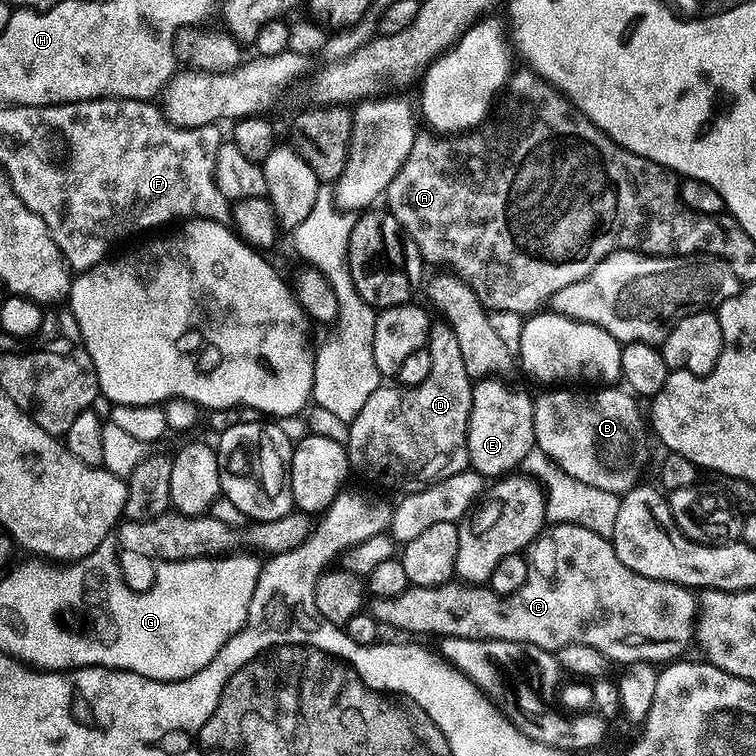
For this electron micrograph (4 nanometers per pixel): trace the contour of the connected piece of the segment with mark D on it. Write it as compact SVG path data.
M443 322L433 323L428 332L427 350L430 354L430 378L413 388L395 386L396 388L387 388L387 386L378 387L374 390L362 410L358 411L357 416L347 425L348 440L346 447L348 449L348 462L353 473L361 472L368 480L377 480L384 488L397 488L397 493L407 494L417 492L423 488L429 488L431 484L442 482L454 474L465 471L469 467L468 463L468 423L470 422L470 406L472 405L472 386L473 377L466 374L466 365L462 363L462 349L458 346L458 338L454 338L454 332L450 330L448 324Z

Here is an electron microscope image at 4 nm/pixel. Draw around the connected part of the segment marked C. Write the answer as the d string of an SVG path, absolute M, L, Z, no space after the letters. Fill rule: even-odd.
M553 524L545 527L542 535L532 541L526 552L526 559L528 561L526 582L522 586L522 590L518 590L512 596L499 596L498 594L494 594L491 588L487 586L467 586L462 582L449 582L442 586L430 586L429 588L414 588L410 586L407 591L396 596L394 599L373 599L370 604L370 611L372 615L380 621L381 625L388 627L389 624L390 627L397 628L400 632L417 632L420 636L436 636L435 638L457 636L458 638L466 638L467 640L522 642L530 646L545 648L545 650L553 654L562 646L570 646L571 644L594 646L594 650L602 650L602 654L607 656L609 661L616 663L617 660L620 666L627 666L629 664L663 666L669 662L679 661L681 657L687 653L684 651L686 651L691 644L693 647L696 624L698 621L698 600L694 595L693 589L683 588L680 584L671 584L665 580L646 578L642 574L630 570L630 566L625 566L618 558L618 554L614 550L614 546L609 537L594 534L594 530L586 530L586 526L578 526L577 524Z

